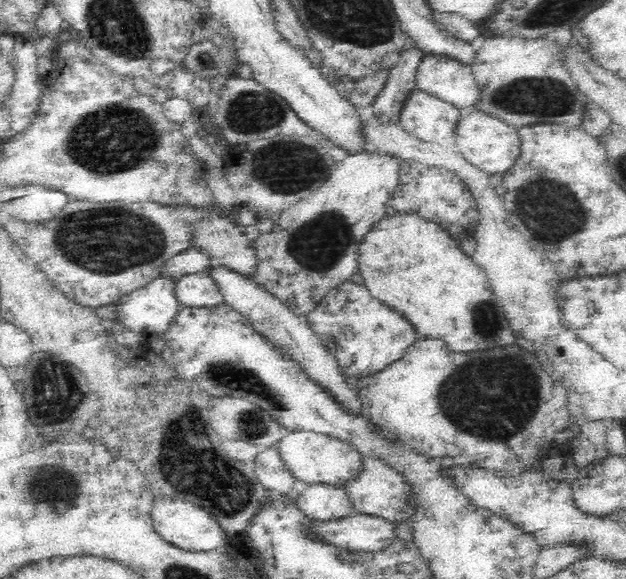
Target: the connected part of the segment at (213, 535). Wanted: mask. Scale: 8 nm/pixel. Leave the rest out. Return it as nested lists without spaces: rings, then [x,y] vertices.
[[[163,498],[153,504],[151,512],[152,527],[155,532],[169,544],[186,551],[213,551],[215,549],[228,549],[233,546],[233,540],[225,534],[217,524],[217,521],[209,512],[195,508],[188,501],[179,498]]]

